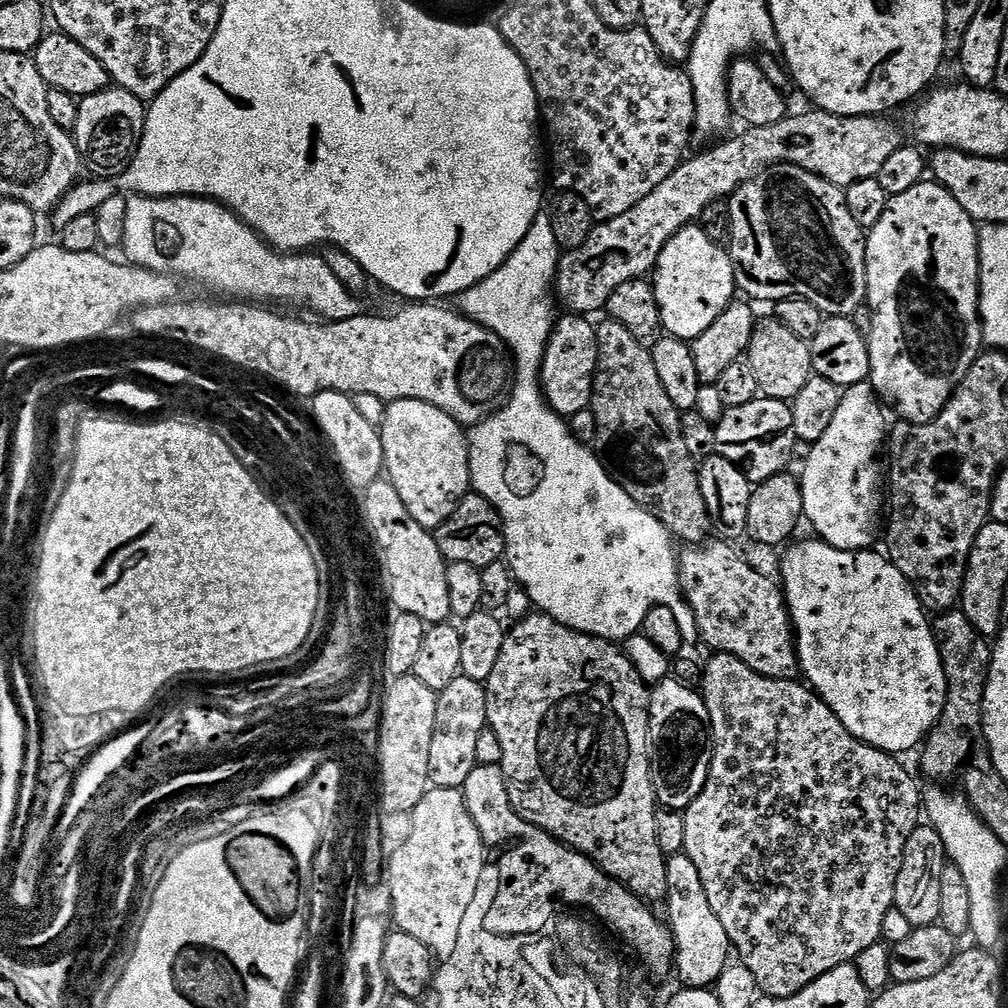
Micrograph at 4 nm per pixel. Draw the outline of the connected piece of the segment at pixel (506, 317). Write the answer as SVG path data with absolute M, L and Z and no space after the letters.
M541 214L530 226L526 238L518 242L518 246L508 257L506 262L494 274L487 276L482 282L478 282L470 290L461 292L458 297L459 311L469 316L471 320L477 320L483 328L490 328L500 335L500 339L508 345L510 355L514 361L514 383L511 393L504 405L492 416L481 420L479 424L471 425L466 436L466 447L468 449L468 479L471 487L482 498L489 500L500 512L504 523L504 537L506 538L506 563L512 570L515 583L523 588L528 599L544 615L570 626L587 636L597 636L603 640L623 642L630 636L637 635L643 629L644 619L651 608L669 608L674 610L674 618L678 618L678 626L682 630L682 638L685 645L692 646L697 643L698 633L696 631L696 619L692 608L682 599L680 590L680 573L678 571L678 552L674 545L674 537L654 514L650 514L645 508L640 508L630 494L626 494L623 484L615 479L611 472L604 467L603 460L591 447L582 446L579 440L573 436L572 429L565 423L562 417L548 407L548 401L544 398L544 390L540 386L540 367L544 361L544 351L548 345L548 337L551 336L554 327L554 315L552 316L552 300L554 304L553 288L556 283L556 267L560 265L562 251L555 241L553 227L547 214Z

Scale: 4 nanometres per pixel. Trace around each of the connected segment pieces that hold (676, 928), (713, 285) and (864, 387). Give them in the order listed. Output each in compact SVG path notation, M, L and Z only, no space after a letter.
M683 854L667 857L667 862L666 923L672 929L672 940L676 944L675 975L680 975L679 983L683 987L712 988L718 974L722 974L724 967L730 963L728 935L722 922L718 922L718 914L714 914L710 906L710 898L706 898L706 886L702 886L702 874L698 874L694 862Z
M700 226L678 230L678 234L662 246L662 254L650 280L652 289L656 291L663 331L689 342L697 340L702 330L712 325L714 318L726 310L738 292L731 255L725 249L723 252Z
M871 383L855 384L842 391L842 402L830 421L830 427L822 438L807 449L808 461L804 473L798 479L802 486L804 520L812 523L819 539L838 550L862 552L873 547L876 535L882 532L882 513L886 508L886 476L880 473L880 455L886 452L886 437L890 432L890 420L884 417L885 405Z

